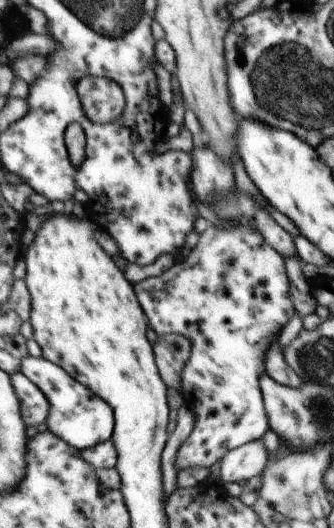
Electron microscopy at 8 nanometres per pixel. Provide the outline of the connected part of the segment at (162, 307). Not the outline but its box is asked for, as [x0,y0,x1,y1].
[136,225,296,472]

